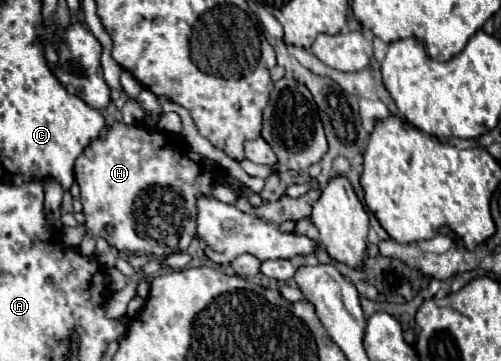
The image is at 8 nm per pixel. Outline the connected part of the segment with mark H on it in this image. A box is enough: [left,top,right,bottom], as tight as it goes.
[74,122,224,258]

